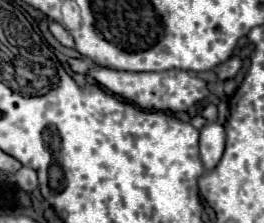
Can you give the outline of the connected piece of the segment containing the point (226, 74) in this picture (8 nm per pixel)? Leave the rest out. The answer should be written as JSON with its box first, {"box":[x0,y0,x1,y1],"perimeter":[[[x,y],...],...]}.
{"box":[219,56,241,80],"perimeter":[[[231,56],[225,64],[219,66],[219,80],[229,80],[233,78],[241,68],[241,58],[239,56]]]}

